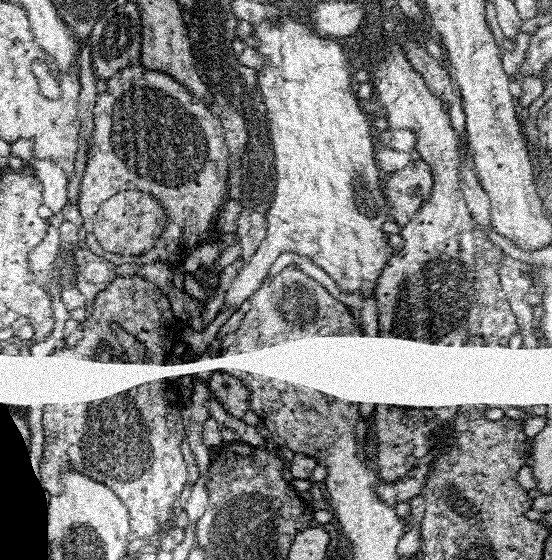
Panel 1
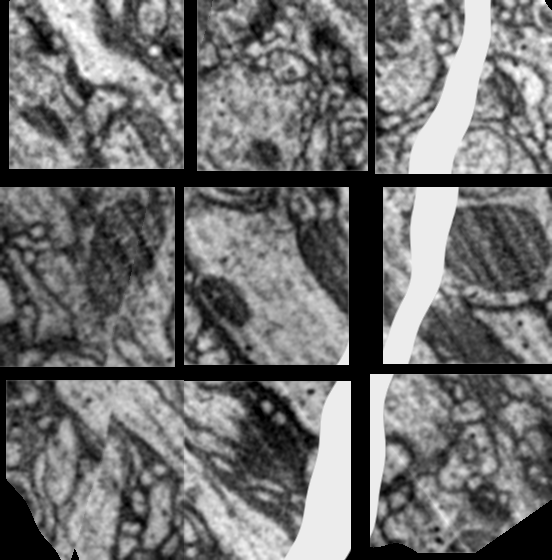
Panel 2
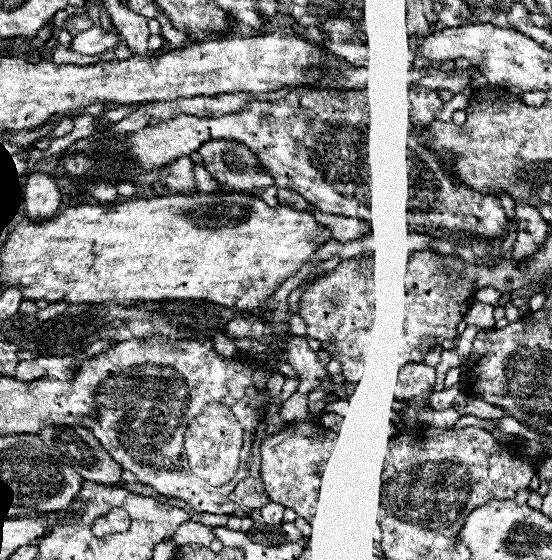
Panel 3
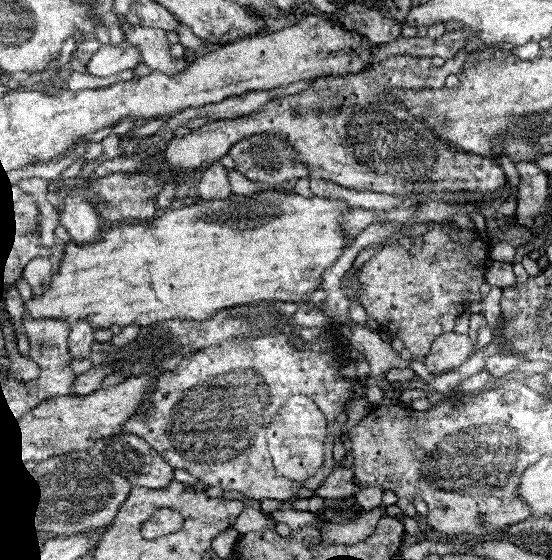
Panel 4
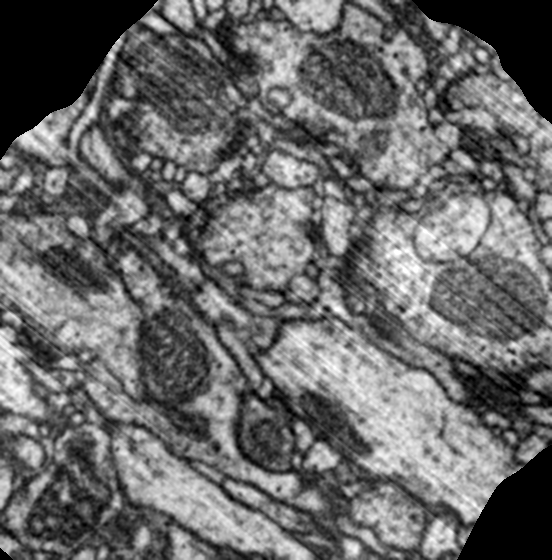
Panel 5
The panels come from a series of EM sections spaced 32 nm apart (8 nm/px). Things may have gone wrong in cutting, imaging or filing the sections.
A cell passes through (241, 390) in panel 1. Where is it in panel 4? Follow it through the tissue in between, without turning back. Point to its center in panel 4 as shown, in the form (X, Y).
(449, 351)

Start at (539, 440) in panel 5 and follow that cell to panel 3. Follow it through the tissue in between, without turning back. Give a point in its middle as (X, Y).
(8, 304)

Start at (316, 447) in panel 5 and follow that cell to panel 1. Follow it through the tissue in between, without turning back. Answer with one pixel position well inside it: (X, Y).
(400, 141)

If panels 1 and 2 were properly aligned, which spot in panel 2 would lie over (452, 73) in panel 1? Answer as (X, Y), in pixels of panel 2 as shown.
(201, 456)

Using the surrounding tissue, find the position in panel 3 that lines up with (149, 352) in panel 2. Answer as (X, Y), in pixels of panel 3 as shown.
(226, 115)

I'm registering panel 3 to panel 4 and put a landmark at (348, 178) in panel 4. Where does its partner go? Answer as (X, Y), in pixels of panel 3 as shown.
(315, 195)

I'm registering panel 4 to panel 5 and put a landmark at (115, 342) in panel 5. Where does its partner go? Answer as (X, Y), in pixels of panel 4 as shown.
(441, 111)

